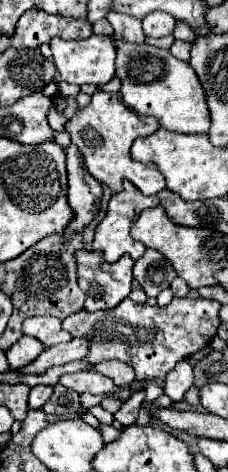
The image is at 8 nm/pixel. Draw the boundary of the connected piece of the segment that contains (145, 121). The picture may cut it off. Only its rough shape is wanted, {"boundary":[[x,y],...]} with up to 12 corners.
{"boundary":[[97,91],[65,125],[87,171],[111,191],[127,179],[157,195],[165,179],[129,149],[159,129]]}

